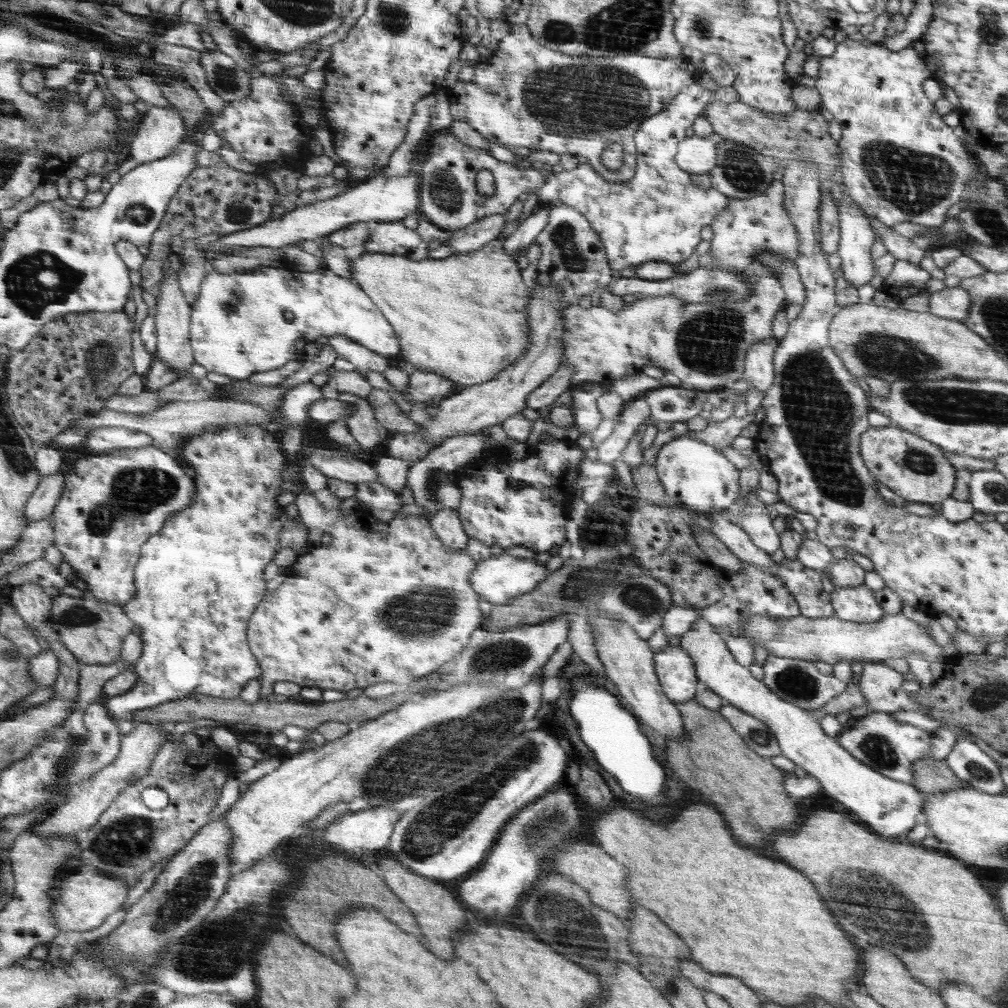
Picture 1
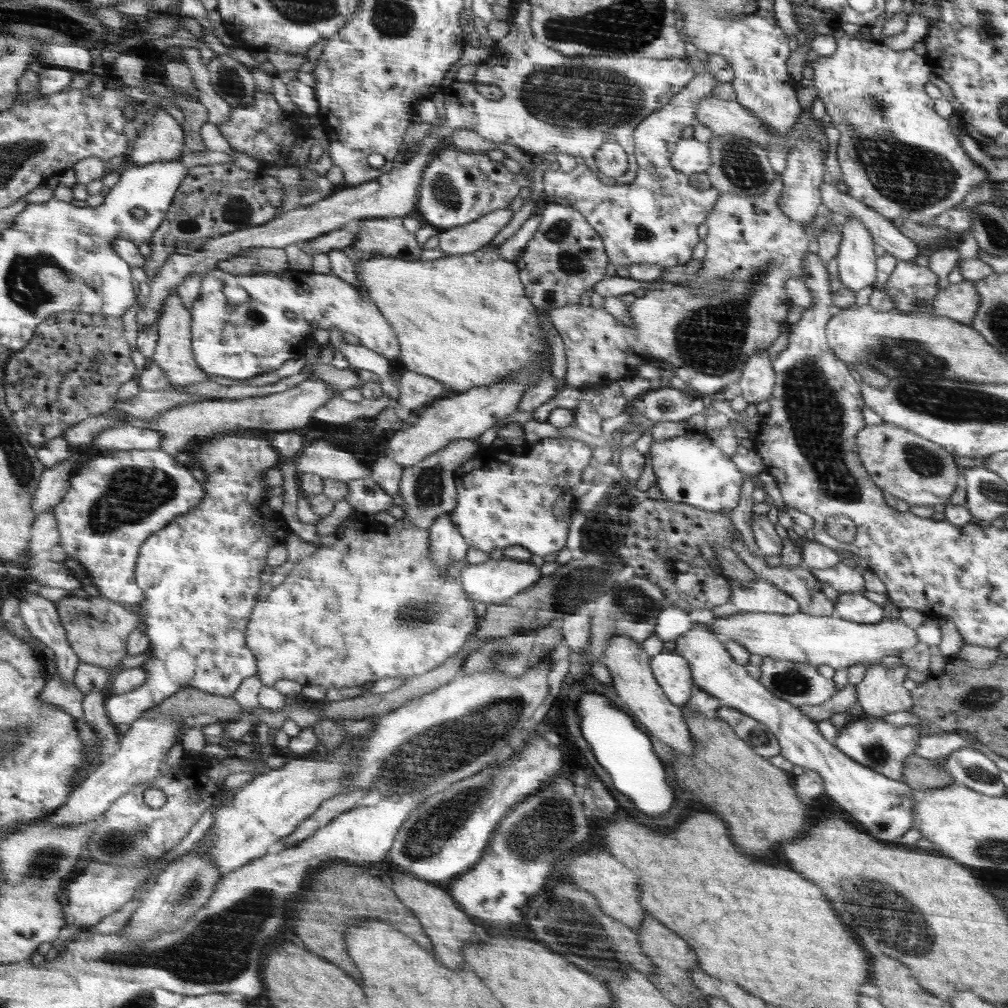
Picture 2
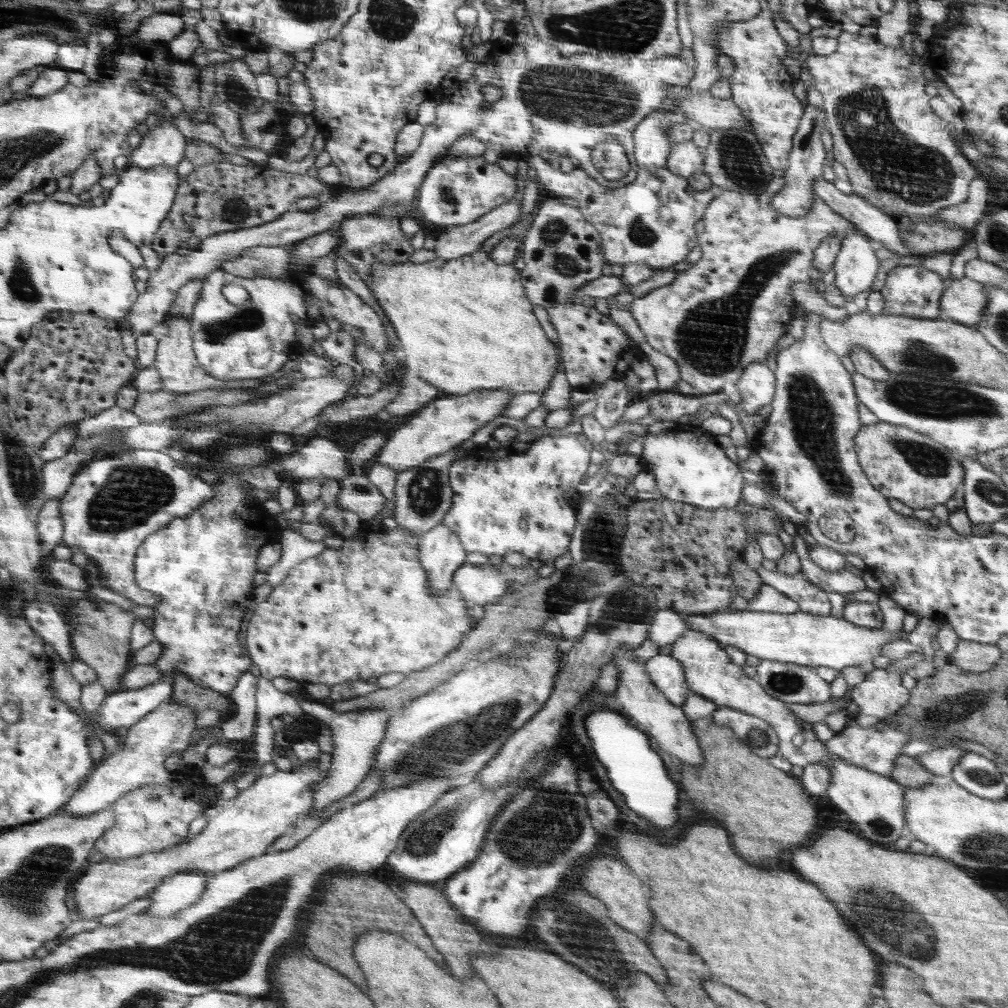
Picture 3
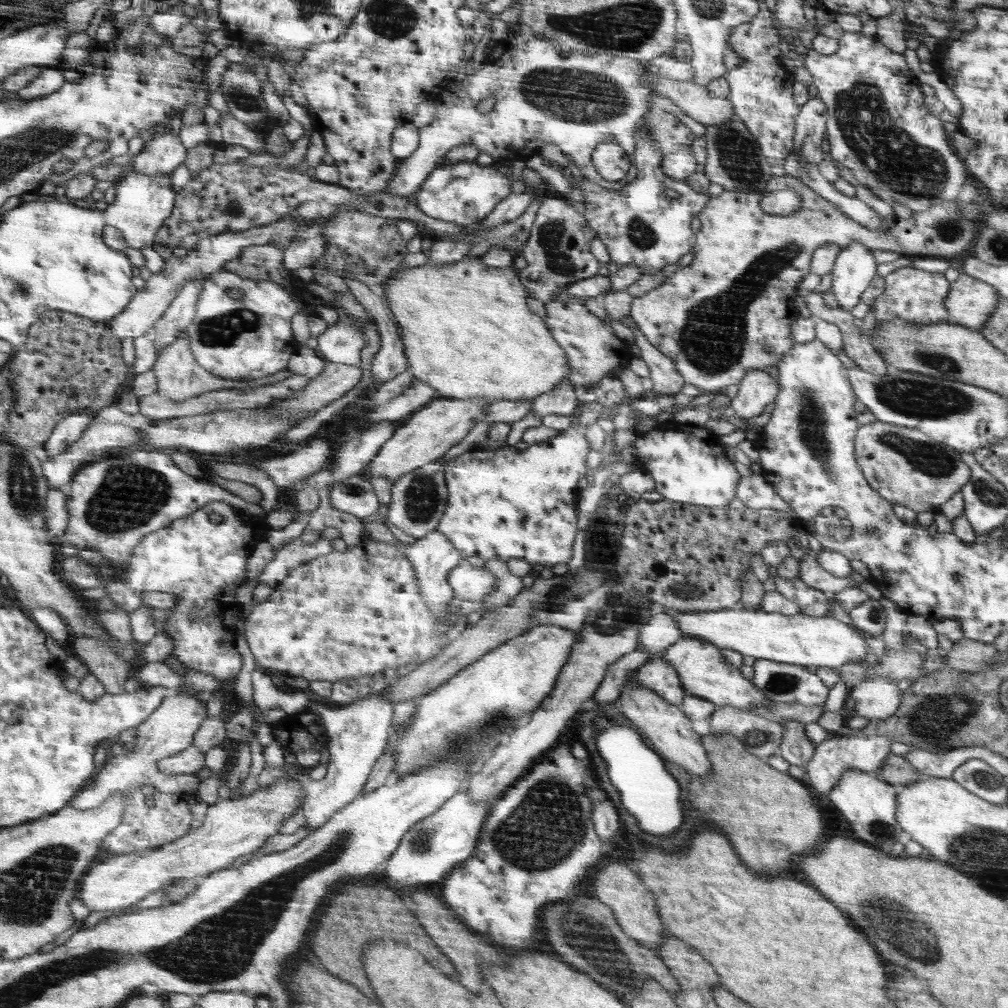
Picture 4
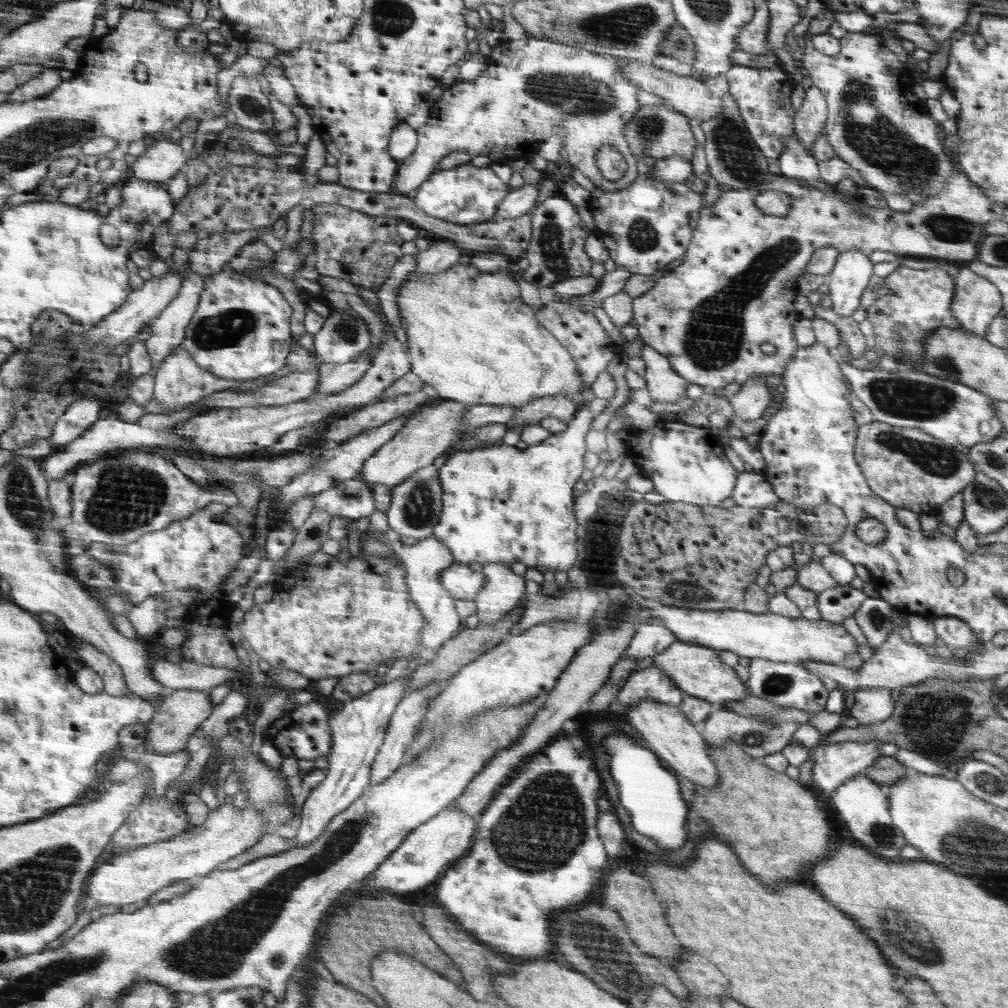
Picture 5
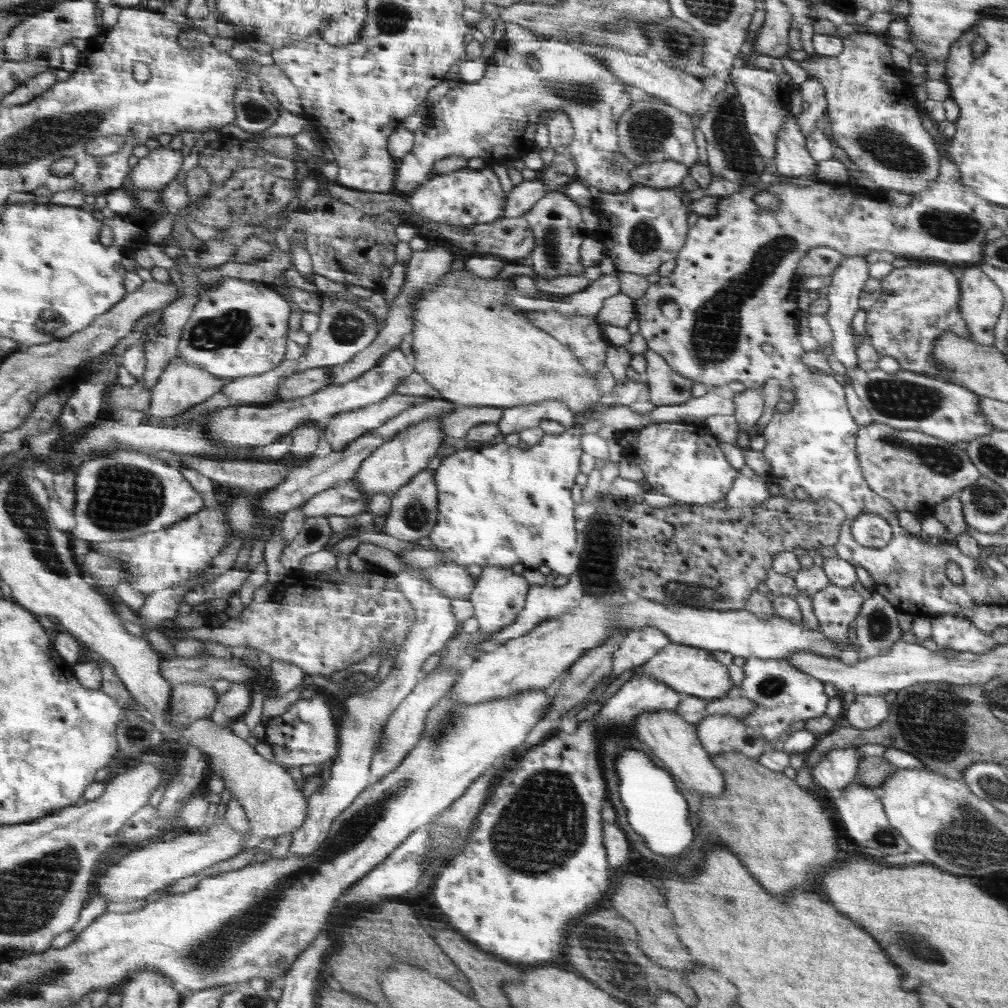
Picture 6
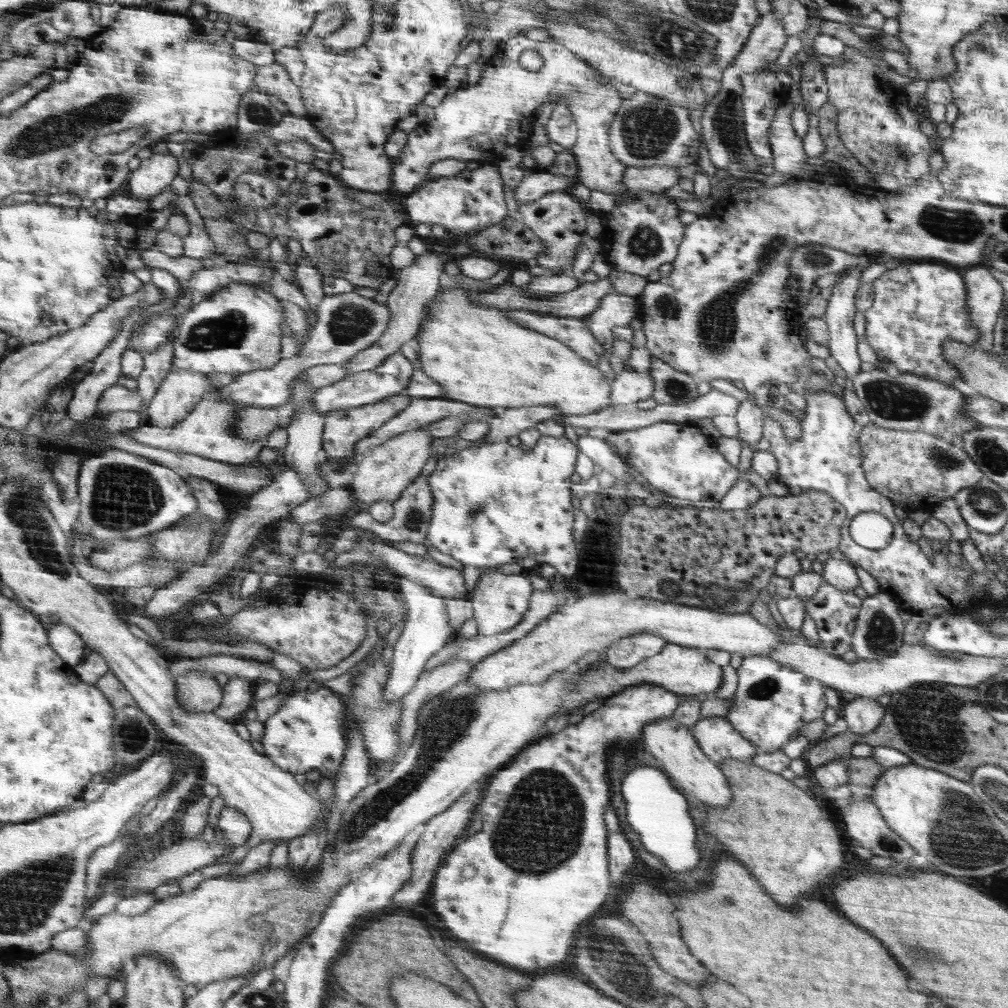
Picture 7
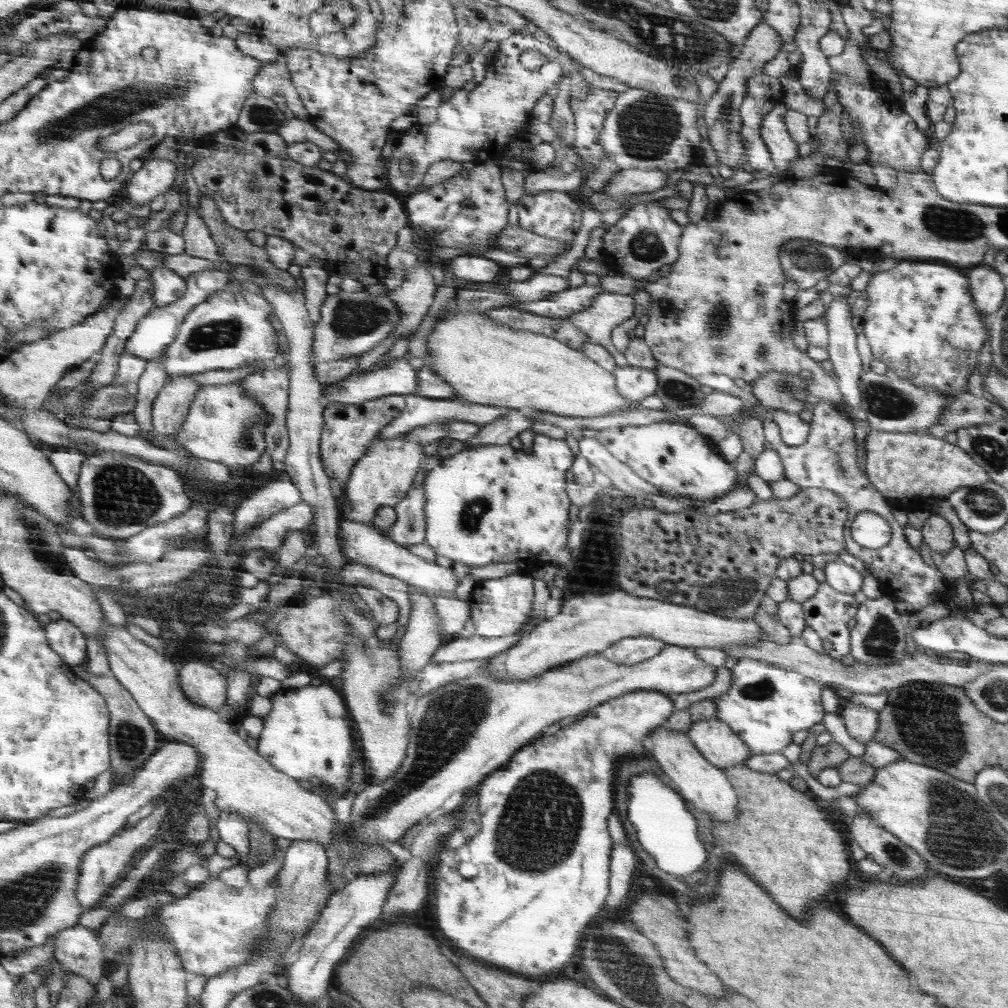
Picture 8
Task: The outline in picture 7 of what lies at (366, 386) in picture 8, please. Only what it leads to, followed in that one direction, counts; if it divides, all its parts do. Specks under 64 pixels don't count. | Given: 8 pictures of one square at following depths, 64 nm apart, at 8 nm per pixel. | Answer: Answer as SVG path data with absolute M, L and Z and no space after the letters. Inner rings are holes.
M402 352L394 353L372 370L347 375L334 384L317 389L317 393L312 398L312 405L318 413L326 416L330 411L364 406L392 395L402 394L402 390L410 384L415 369L416 365L406 359Z

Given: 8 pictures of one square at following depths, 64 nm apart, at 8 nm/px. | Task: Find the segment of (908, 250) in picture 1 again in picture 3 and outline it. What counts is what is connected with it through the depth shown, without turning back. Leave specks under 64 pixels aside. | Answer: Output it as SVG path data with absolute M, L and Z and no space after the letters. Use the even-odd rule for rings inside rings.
M820 176L814 181L814 192L838 214L845 216L874 241L894 251L898 257L908 256L908 246L900 236L898 221L882 212L866 199L854 194L841 193L834 183Z

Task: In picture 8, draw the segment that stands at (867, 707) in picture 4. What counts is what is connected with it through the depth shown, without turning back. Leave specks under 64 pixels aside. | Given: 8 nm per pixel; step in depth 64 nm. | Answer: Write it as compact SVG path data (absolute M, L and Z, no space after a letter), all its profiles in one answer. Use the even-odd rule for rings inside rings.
M844 702L841 717L844 727L841 730L850 735L854 741L868 745L879 727L878 712L872 708Z

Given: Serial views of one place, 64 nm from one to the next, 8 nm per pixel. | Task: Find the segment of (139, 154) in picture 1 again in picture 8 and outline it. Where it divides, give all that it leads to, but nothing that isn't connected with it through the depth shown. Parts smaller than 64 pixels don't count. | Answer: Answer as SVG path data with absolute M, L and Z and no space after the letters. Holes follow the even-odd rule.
M152 157L144 162L127 184L132 203L150 204L160 194L167 196L176 184L178 168L169 160Z

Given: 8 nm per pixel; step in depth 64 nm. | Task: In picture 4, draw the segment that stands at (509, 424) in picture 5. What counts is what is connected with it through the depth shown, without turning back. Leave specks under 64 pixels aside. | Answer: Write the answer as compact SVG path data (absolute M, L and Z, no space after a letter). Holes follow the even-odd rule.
M562 382L549 393L533 398L528 414L536 414L540 418L548 414L572 416L579 406L580 402L574 395L574 386L569 382Z

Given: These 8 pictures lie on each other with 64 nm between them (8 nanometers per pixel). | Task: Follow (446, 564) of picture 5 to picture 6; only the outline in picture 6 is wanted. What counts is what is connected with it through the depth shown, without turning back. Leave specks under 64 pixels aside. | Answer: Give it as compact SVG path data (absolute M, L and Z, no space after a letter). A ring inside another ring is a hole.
M422 546L420 549L400 552L400 555L410 563L408 571L400 572L397 580L400 583L400 590L416 611L413 630L405 644L400 645L393 653L393 667L384 681L378 684L378 688L372 692L350 695L345 700L345 714L338 718L338 729L341 732L340 753L331 766L330 779L309 797L309 814L305 824L292 834L289 853L296 854L298 858L316 853L329 836L330 826L337 816L344 813L352 802L357 800L358 795L370 786L369 768L379 748L378 741L382 738L381 730L384 730L390 715L419 681L426 658L440 653L460 630L457 616L454 615L451 606L451 599L442 595L442 592L430 583L423 573L428 567L442 565L445 562L444 554L436 546L432 548Z

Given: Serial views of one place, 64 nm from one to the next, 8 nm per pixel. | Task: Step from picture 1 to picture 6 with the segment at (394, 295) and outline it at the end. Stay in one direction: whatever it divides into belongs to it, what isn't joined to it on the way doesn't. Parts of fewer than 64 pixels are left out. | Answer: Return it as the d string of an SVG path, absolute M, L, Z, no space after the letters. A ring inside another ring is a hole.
M450 270L444 276L440 276L438 286L430 288L430 292L422 294L416 302L414 302L414 330L412 330L412 354L411 363L414 371L418 373L426 382L430 383L441 394L442 399L448 399L459 405L467 407L498 407L510 408L520 405L534 404L536 402L560 400L562 404L566 404L576 415L580 413L589 414L597 409L602 392L598 389L597 379L580 359L570 350L565 343L561 343L555 339L548 331L542 330L534 323L530 322L529 312L516 308L512 304L506 304L509 300L509 290L513 288L513 282L510 278L478 278L478 275L471 274L470 270Z

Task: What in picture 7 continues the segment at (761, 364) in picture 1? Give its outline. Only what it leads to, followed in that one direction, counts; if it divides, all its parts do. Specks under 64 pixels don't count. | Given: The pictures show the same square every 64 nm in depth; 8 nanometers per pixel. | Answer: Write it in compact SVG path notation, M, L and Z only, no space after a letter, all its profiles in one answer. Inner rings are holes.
M744 400L740 402L735 414L738 426L738 437L748 446L754 446L763 438L763 415L762 408L756 400Z

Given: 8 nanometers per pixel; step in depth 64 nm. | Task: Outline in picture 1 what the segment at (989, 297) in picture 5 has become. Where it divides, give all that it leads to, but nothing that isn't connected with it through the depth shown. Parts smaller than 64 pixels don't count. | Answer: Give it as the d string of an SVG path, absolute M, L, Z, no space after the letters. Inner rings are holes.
M960 285L933 292L929 299L929 312L933 315L962 321L970 314L970 306L972 306L970 293Z

